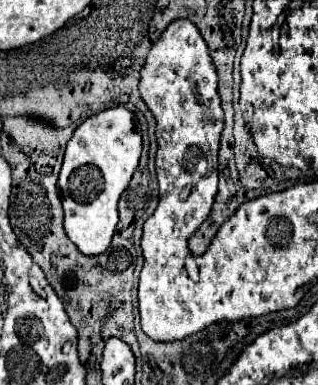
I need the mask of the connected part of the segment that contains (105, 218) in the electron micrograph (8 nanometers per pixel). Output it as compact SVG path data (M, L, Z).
M111 107L85 119L71 135L58 176L65 213L65 233L75 247L93 257L111 245L119 195L129 185L141 155L141 135L135 131L133 113L125 107Z

